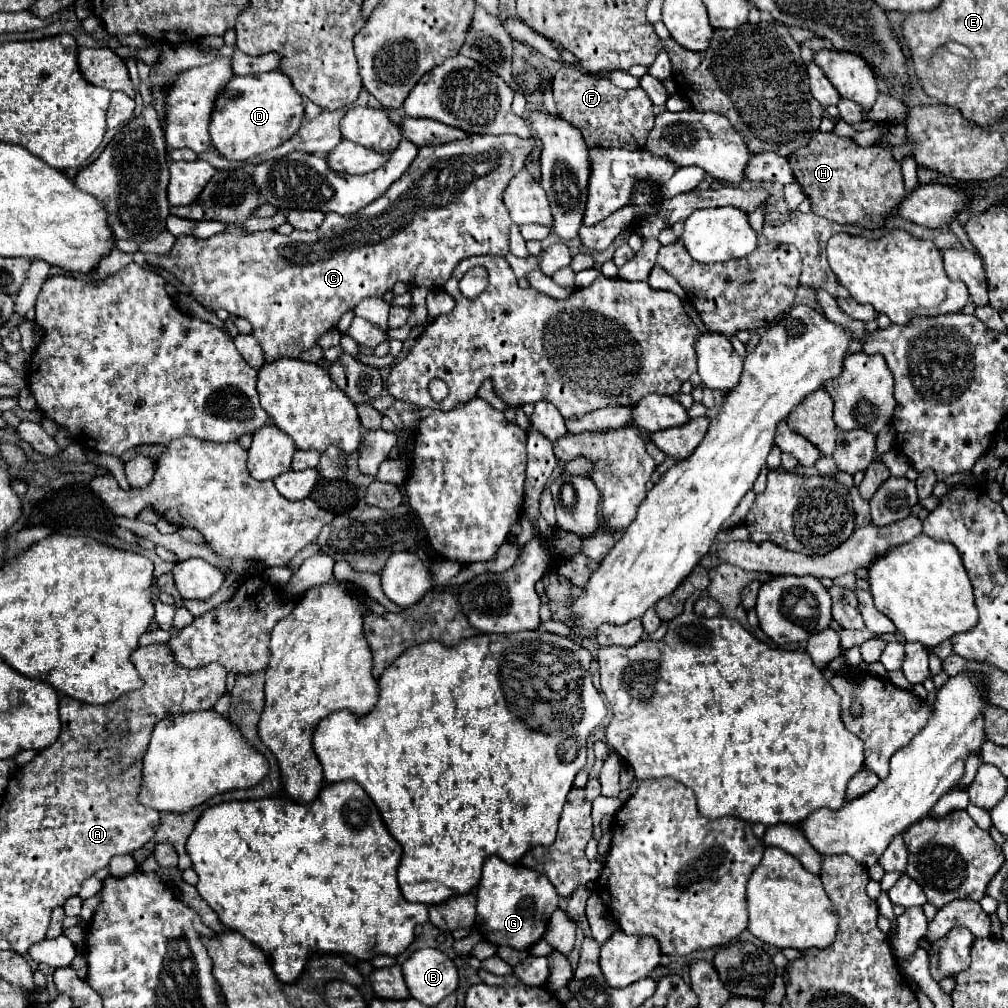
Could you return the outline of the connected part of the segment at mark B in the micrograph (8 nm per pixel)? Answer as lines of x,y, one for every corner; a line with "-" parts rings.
420,949
402,965
412,999
436,1007
458,987
458,969
454,961
438,949

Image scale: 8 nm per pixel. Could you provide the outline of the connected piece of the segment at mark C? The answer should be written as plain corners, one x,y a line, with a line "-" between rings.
470,135
462,141
452,141
452,143
444,143
444,145
426,145
418,151
418,157
414,159
414,165
410,167
410,173
406,173
406,177
402,177
400,181
396,181
388,191
386,197
380,197
378,201
374,201
374,205
368,205
358,217
352,217
348,221
348,217
338,217
336,213
326,213
324,223
320,225
320,229
316,231
292,231
288,237
276,233
276,231
262,231
262,233
252,233
246,235
242,233
242,229
238,225
228,225
228,229
224,233
218,233
210,239
196,239
196,237
178,237
174,243
174,249
170,255
158,257
158,255
146,255
146,259
154,265
162,265
166,271
170,271
172,275
176,275
190,291
192,297
202,303
204,307
218,311
218,309
226,309
232,317
244,317
252,323
254,327
254,337
258,339
258,343
264,349
266,355
266,363
274,363
282,357
290,357
290,359
298,359
298,355
306,349
310,349
312,345
316,345
318,337
324,335
326,331
334,329
342,317
342,313
352,311
362,299
366,297
382,297
386,291
390,291
394,287
394,283
404,281
410,285
418,285
418,287
426,287
426,289
442,289
446,285
446,281
450,279
450,273
454,271
454,267
468,257
474,255
508,255
510,249
510,225
512,219
508,215
508,209
502,201
502,193
508,187
510,179
524,167
528,155
534,149
534,139
522,139
516,135

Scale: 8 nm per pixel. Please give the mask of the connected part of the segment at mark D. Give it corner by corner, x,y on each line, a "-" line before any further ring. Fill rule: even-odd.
280,71
232,77
218,93
210,117
210,141
224,159
244,161
280,147
298,133
304,117
302,97

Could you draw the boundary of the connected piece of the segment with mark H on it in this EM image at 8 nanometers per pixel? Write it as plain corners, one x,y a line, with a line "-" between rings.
818,131
810,139
810,145
792,153
788,161
794,169
794,177
800,181
812,203
812,211
836,223
880,229
884,227
886,217
898,209
908,195
900,163
894,161
888,149
878,145
858,147
848,137

